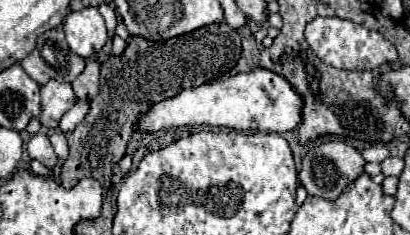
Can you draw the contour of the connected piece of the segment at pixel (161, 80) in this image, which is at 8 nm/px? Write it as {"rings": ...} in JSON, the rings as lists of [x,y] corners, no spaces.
{"rings":[[[225,21],[159,43],[133,37],[121,57],[109,57],[101,65],[99,95],[91,99],[91,111],[85,119],[67,133],[69,157],[61,165],[61,185],[71,189],[83,177],[103,181],[103,175],[111,175],[113,165],[125,155],[139,113],[145,113],[153,103],[177,95],[181,89],[227,75],[235,67],[239,53],[241,37]]]}

